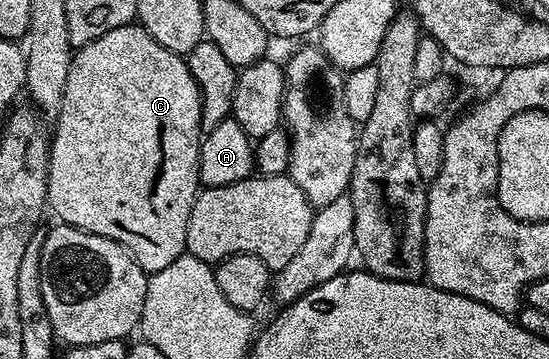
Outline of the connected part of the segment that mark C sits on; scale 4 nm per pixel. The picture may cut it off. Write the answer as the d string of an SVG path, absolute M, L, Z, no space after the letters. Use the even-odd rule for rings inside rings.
M130 23L123 27L115 27L115 31L107 31L107 35L99 35L91 43L80 46L71 59L71 67L67 71L67 87L63 91L61 110L55 118L57 130L52 130L49 147L49 199L48 208L57 212L58 222L74 225L84 233L94 233L112 241L118 241L127 252L139 263L139 267L146 274L152 275L163 271L175 263L185 252L187 239L187 223L191 219L191 207L195 203L201 172L199 159L201 158L201 92L189 70L189 62L184 56L175 51L167 51L163 43L155 43L151 35L140 23Z

